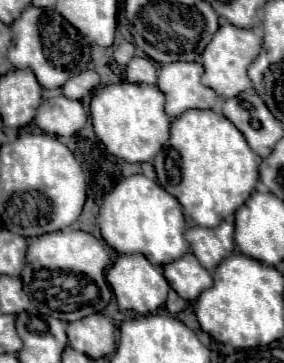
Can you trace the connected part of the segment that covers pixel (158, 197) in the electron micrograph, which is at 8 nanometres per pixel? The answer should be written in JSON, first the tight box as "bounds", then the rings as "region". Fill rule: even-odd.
{"bounds":[98,174,188,266],"region":[[[136,174],[118,182],[118,186],[104,198],[98,212],[102,238],[120,254],[142,254],[154,266],[164,266],[188,252],[184,238],[184,214],[180,202],[150,178]]]}

